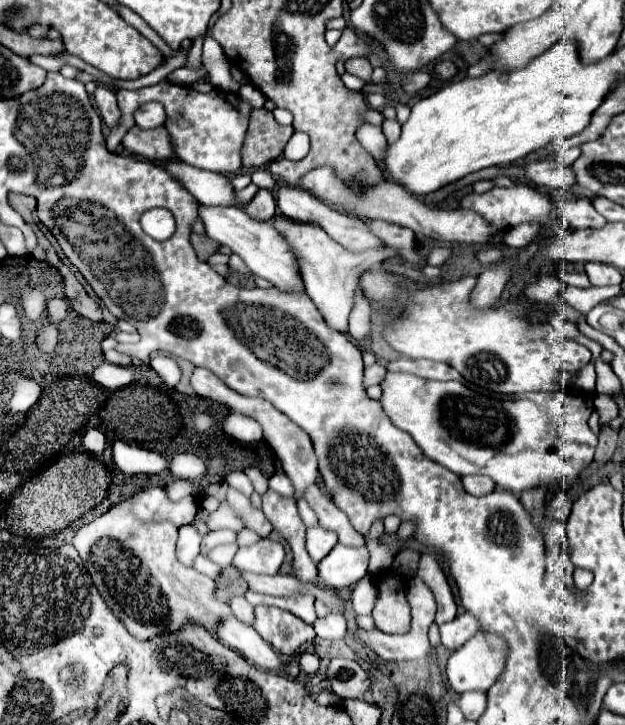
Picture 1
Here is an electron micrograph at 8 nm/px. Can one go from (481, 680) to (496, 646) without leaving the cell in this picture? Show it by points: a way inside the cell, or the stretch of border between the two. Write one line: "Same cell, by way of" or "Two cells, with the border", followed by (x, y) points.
Same cell, by way of (482, 659)

